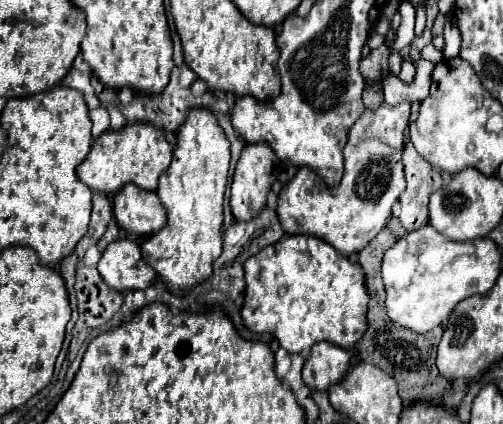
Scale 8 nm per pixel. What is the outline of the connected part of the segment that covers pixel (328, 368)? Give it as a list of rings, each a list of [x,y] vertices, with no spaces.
[[[318,342],[310,348],[310,354],[302,368],[302,378],[308,388],[326,390],[330,384],[336,384],[340,376],[344,376],[348,366],[350,366],[348,350],[328,342]]]

